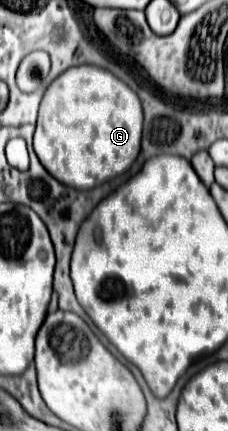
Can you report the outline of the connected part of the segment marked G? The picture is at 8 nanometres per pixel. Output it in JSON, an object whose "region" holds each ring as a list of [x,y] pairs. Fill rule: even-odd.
{"region":[[[70,67],[50,83],[42,97],[34,151],[60,183],[92,189],[130,169],[140,153],[142,121],[140,99],[124,81],[102,67]]]}

